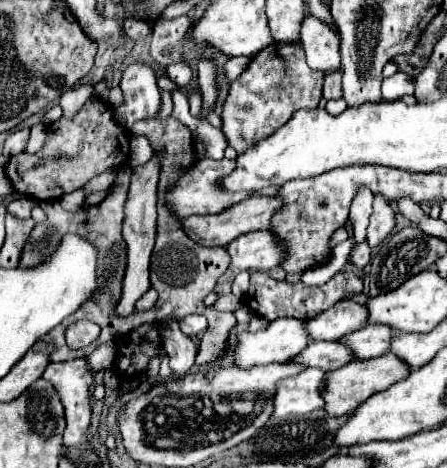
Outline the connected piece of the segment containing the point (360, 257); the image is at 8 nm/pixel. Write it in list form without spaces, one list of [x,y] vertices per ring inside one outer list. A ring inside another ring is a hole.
[[[363,241],[363,243],[355,243],[355,247],[351,249],[351,253],[349,253],[349,263],[353,265],[353,267],[357,267],[357,269],[363,269],[367,263],[369,263],[369,259],[371,259],[371,249],[369,249],[369,245]]]

